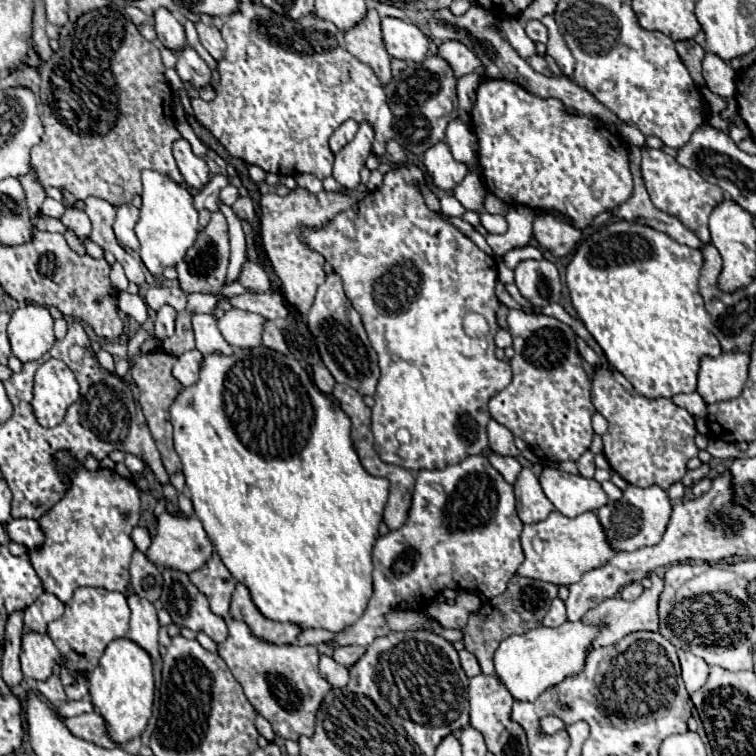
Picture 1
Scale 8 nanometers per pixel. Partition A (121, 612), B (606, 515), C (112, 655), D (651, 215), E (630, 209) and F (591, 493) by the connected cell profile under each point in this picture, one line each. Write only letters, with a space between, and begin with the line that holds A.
A
B
C
D E
F

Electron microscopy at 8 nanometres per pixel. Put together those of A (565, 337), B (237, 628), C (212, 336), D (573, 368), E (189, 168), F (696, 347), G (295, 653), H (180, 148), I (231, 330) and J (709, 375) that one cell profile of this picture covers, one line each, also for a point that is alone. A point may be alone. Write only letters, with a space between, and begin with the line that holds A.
A D
B G
C
E H
F
I
J

